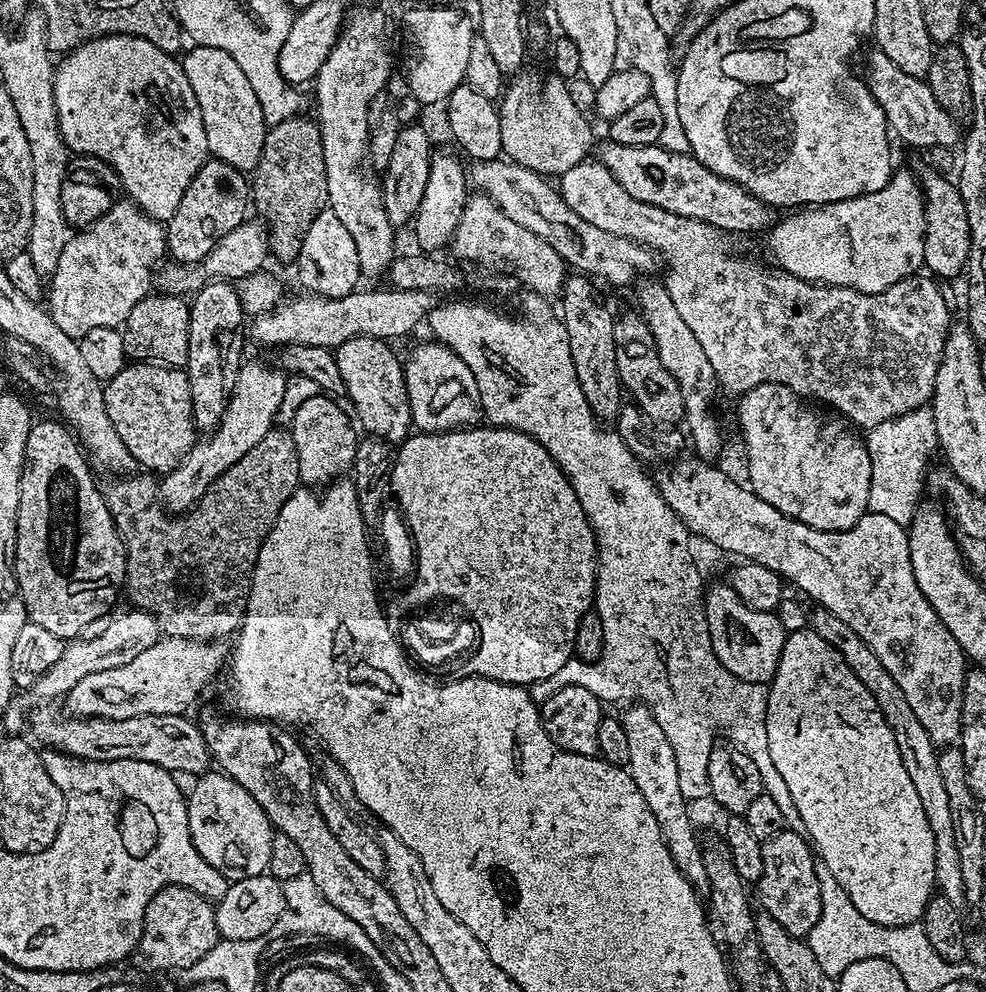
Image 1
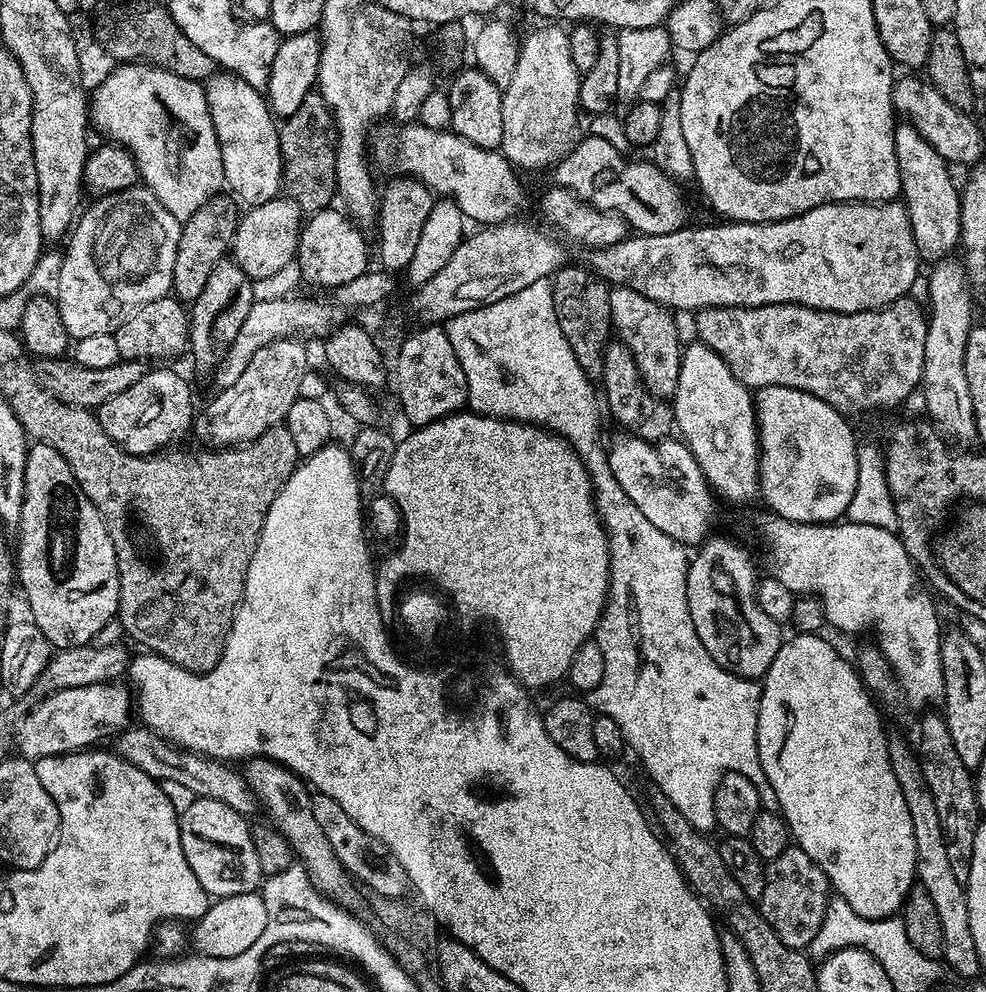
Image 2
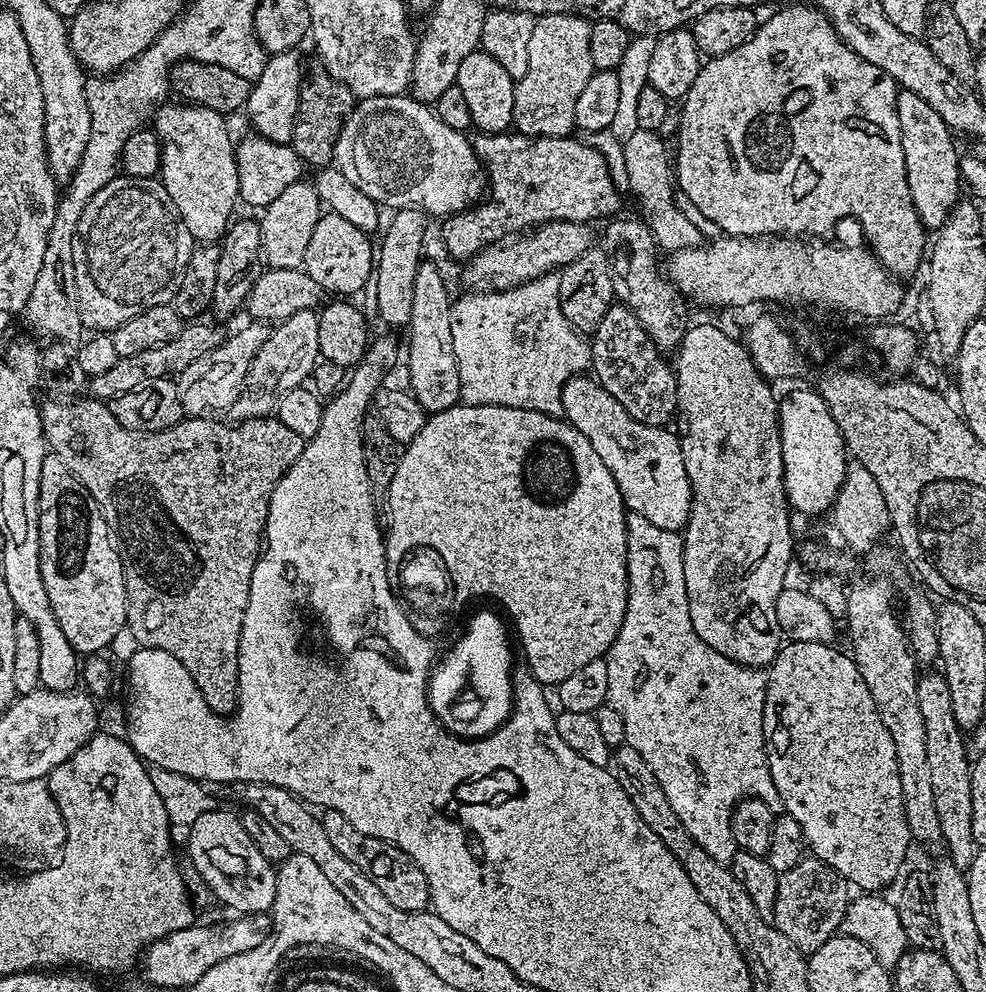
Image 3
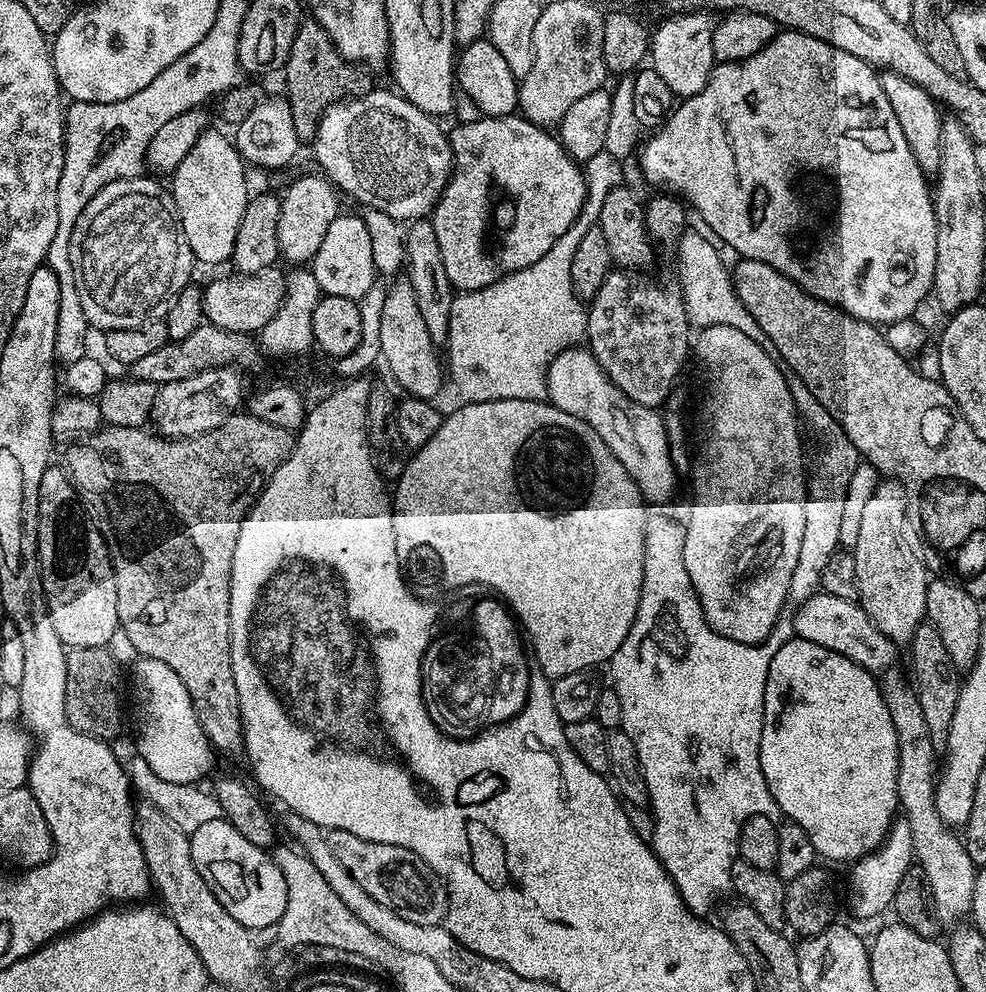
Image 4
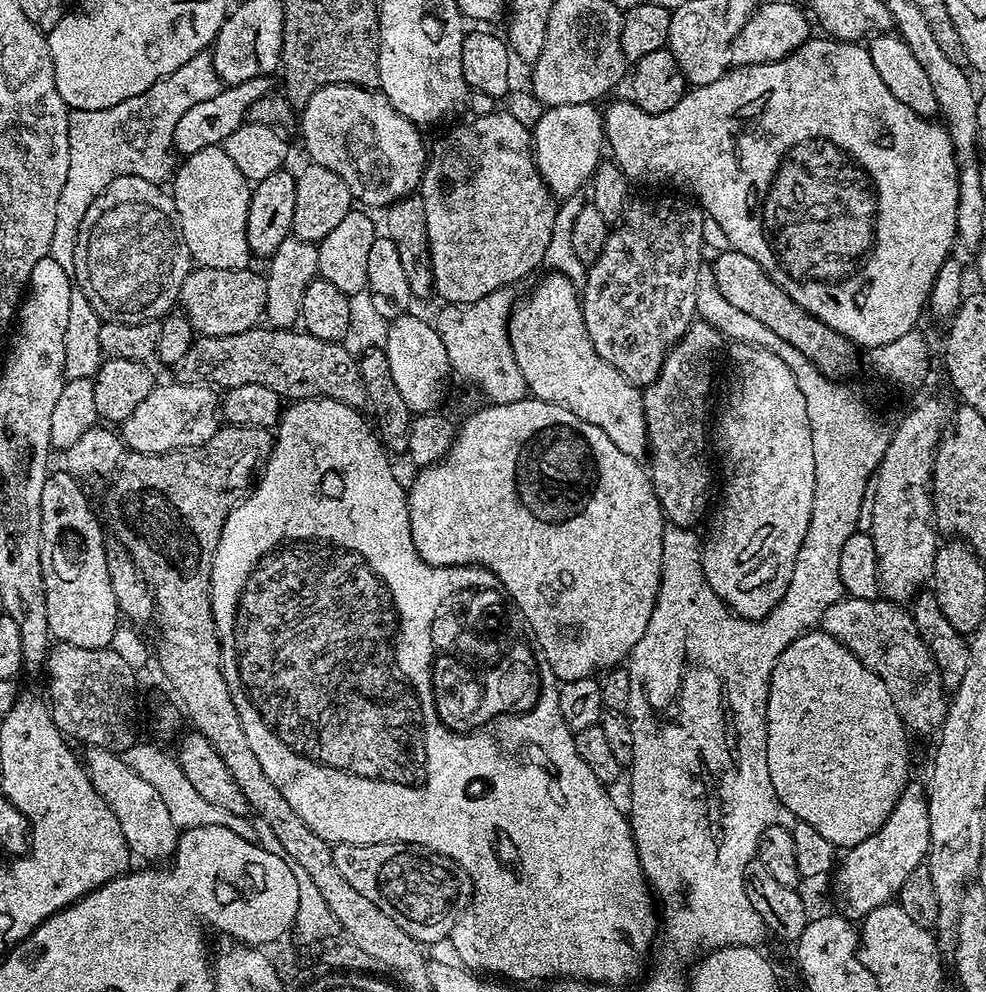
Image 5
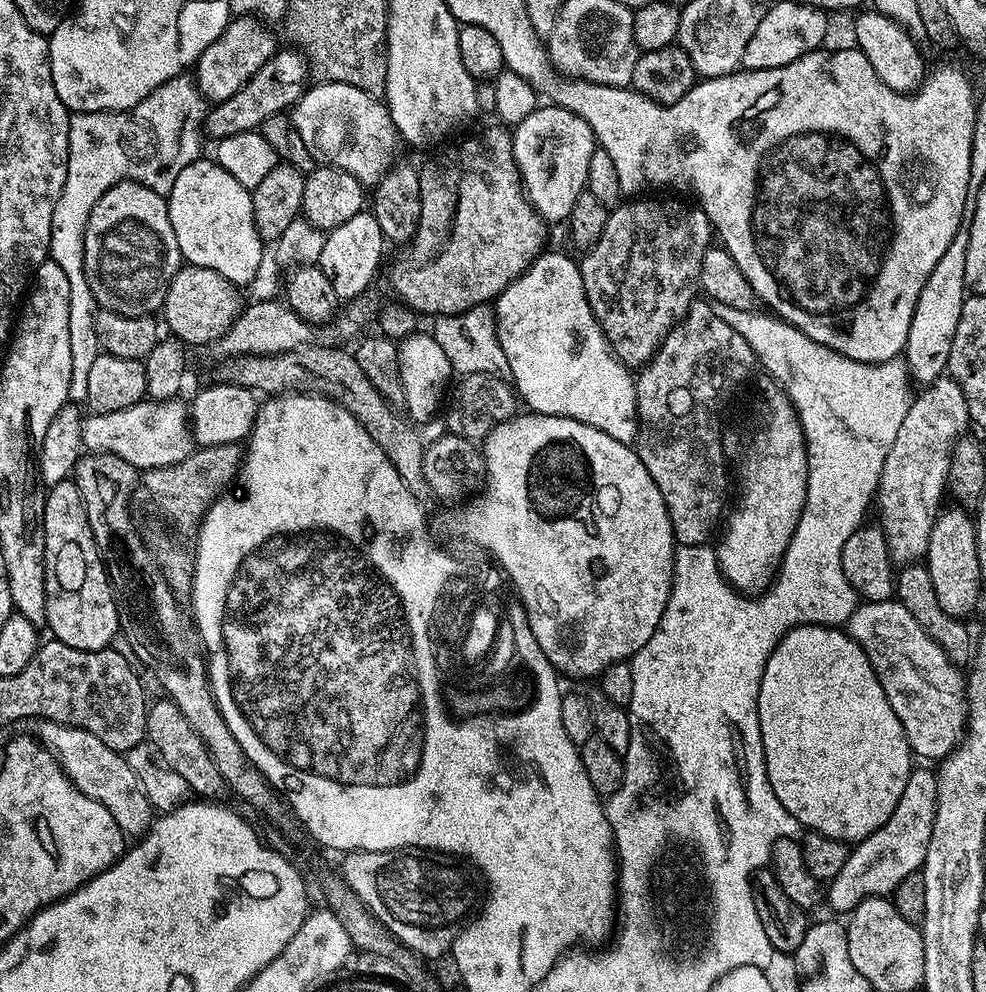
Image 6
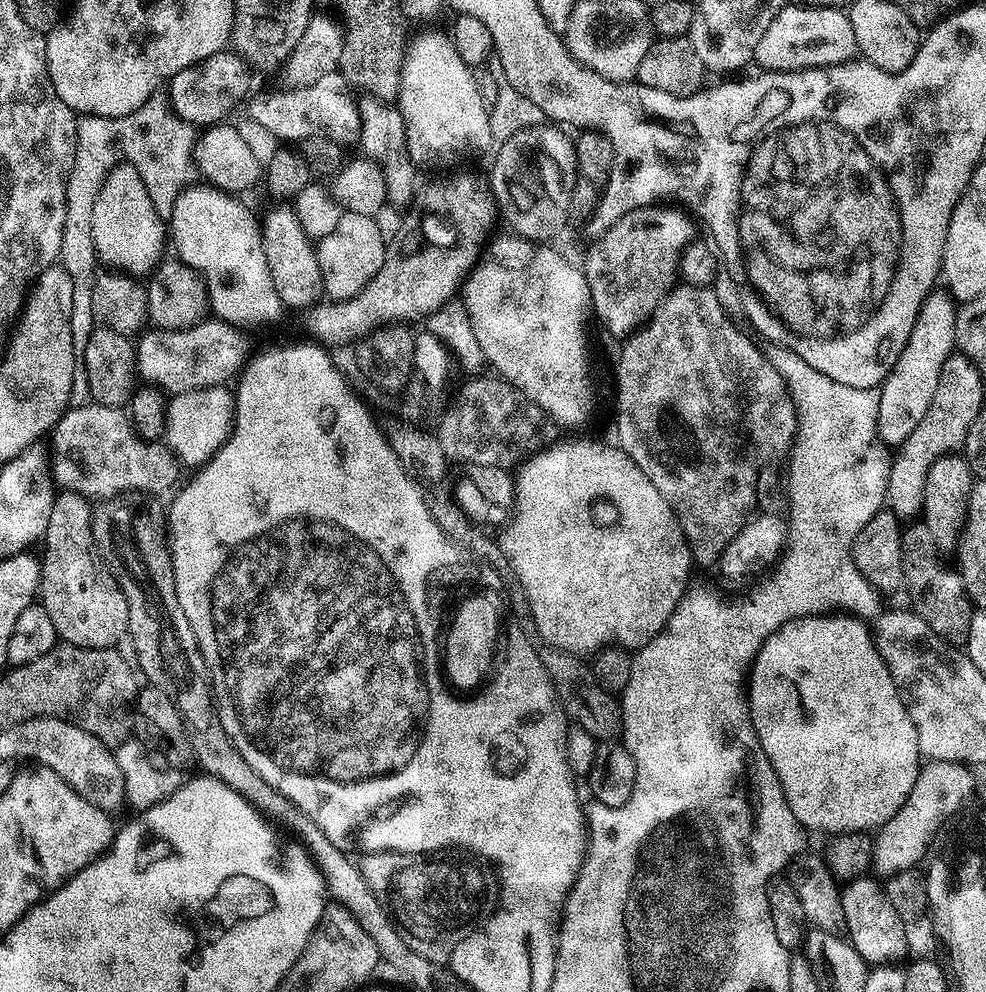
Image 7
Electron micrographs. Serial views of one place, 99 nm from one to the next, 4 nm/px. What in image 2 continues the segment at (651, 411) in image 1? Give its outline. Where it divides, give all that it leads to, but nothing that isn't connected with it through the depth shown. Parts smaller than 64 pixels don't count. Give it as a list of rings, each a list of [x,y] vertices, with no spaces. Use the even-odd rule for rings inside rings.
[[[616,286],[610,291],[610,318],[619,339],[634,354],[634,362],[638,362],[638,370],[642,374],[649,390],[661,398],[671,398],[678,390],[678,374],[680,373],[680,328],[676,325],[673,309],[665,304],[646,298],[638,290],[627,286]]]

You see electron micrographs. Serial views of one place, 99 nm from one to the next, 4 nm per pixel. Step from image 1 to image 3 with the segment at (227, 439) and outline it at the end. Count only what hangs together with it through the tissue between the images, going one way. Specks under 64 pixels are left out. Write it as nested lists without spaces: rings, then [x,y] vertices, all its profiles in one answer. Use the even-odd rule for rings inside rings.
[[[300,310],[279,321],[269,331],[266,342],[262,342],[258,354],[254,354],[254,358],[248,363],[242,390],[238,398],[234,398],[230,409],[231,419],[239,422],[271,417],[280,399],[290,394],[290,390],[301,387],[311,377],[320,359],[318,315],[315,311]]]

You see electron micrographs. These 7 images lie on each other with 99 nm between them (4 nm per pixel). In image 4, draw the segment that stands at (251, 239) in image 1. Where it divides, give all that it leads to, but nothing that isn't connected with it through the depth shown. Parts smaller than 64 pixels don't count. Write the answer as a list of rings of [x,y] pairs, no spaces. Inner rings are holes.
[[[323,174],[317,176],[300,176],[280,196],[280,213],[278,214],[278,246],[281,257],[289,260],[292,266],[307,265],[318,254],[330,222],[341,215],[341,197],[331,180]]]

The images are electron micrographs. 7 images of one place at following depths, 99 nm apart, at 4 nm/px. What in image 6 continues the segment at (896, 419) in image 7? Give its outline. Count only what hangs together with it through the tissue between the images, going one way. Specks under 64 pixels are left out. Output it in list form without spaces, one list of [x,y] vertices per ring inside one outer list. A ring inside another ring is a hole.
[[[970,222],[959,224],[950,245],[931,271],[926,285],[912,312],[910,330],[907,334],[907,346],[904,351],[904,362],[909,375],[914,379],[931,382],[943,375],[947,369],[950,346],[953,344],[954,331],[957,330],[958,318],[961,317],[962,306],[967,288],[965,286],[966,249],[970,242]]]

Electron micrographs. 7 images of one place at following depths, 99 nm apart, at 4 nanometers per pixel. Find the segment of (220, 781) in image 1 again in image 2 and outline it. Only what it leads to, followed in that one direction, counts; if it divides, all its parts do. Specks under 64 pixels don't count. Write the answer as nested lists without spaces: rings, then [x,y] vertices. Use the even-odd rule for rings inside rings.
[[[197,798],[190,806],[190,810],[179,813],[179,817],[182,850],[186,854],[186,862],[190,862],[190,870],[198,874],[198,880],[202,882],[209,897],[246,894],[261,887],[262,873],[258,866],[258,850],[252,841],[249,821],[238,810],[234,810],[226,802],[216,802],[214,798]]]

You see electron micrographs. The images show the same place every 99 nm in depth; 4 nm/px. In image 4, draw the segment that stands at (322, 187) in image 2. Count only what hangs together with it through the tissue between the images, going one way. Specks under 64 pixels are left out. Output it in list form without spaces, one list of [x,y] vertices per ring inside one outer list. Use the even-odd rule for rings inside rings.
[[[311,18],[305,19],[298,34],[294,34],[294,46],[290,46],[290,54],[284,63],[282,75],[284,88],[288,91],[286,101],[290,106],[297,137],[301,142],[315,141],[316,131],[325,110],[349,98],[364,96],[374,88],[373,73],[359,64],[352,63],[351,60],[342,58],[342,54],[334,46],[320,22]]]

